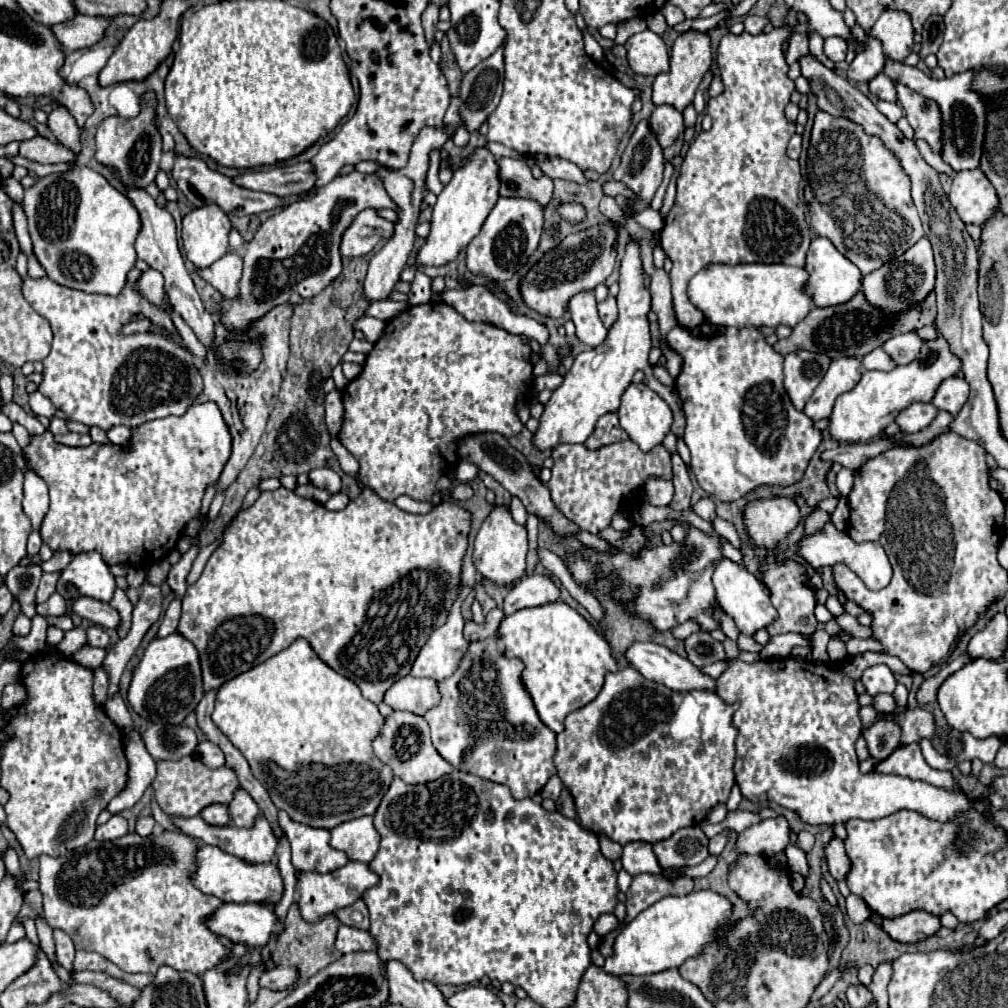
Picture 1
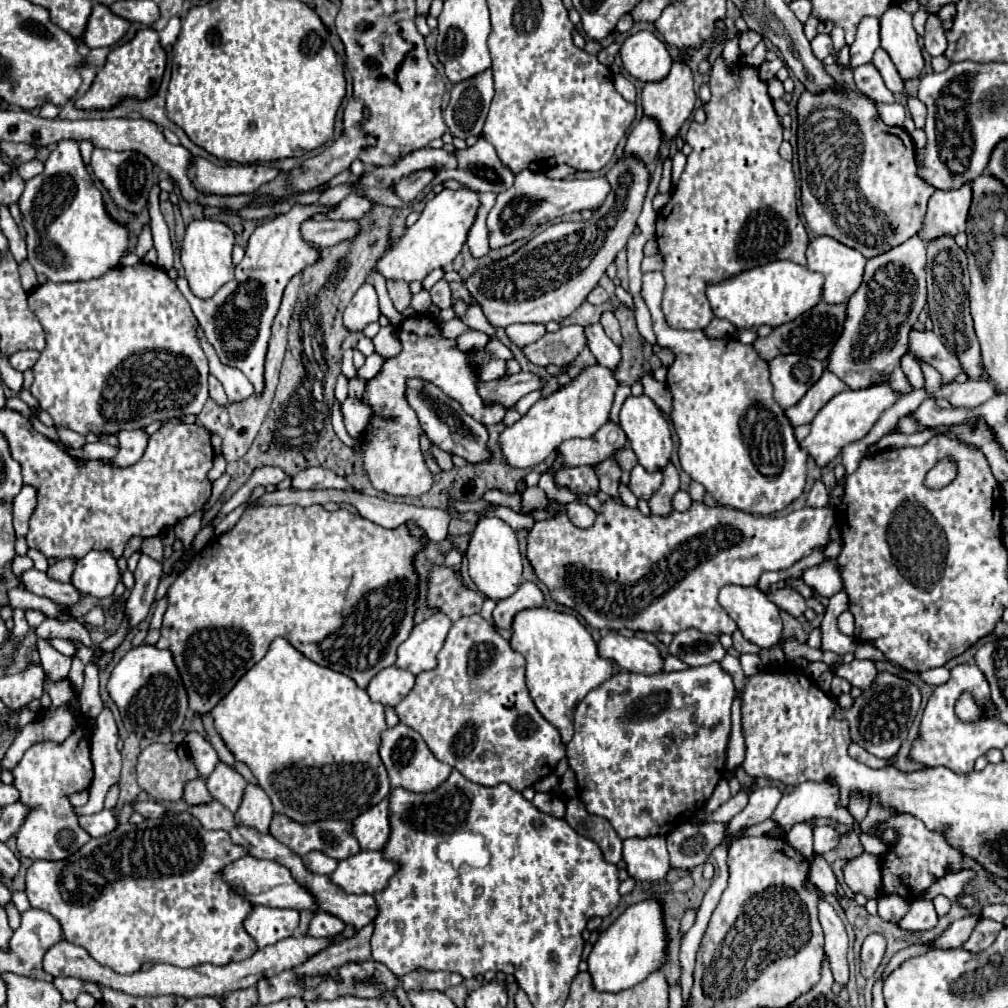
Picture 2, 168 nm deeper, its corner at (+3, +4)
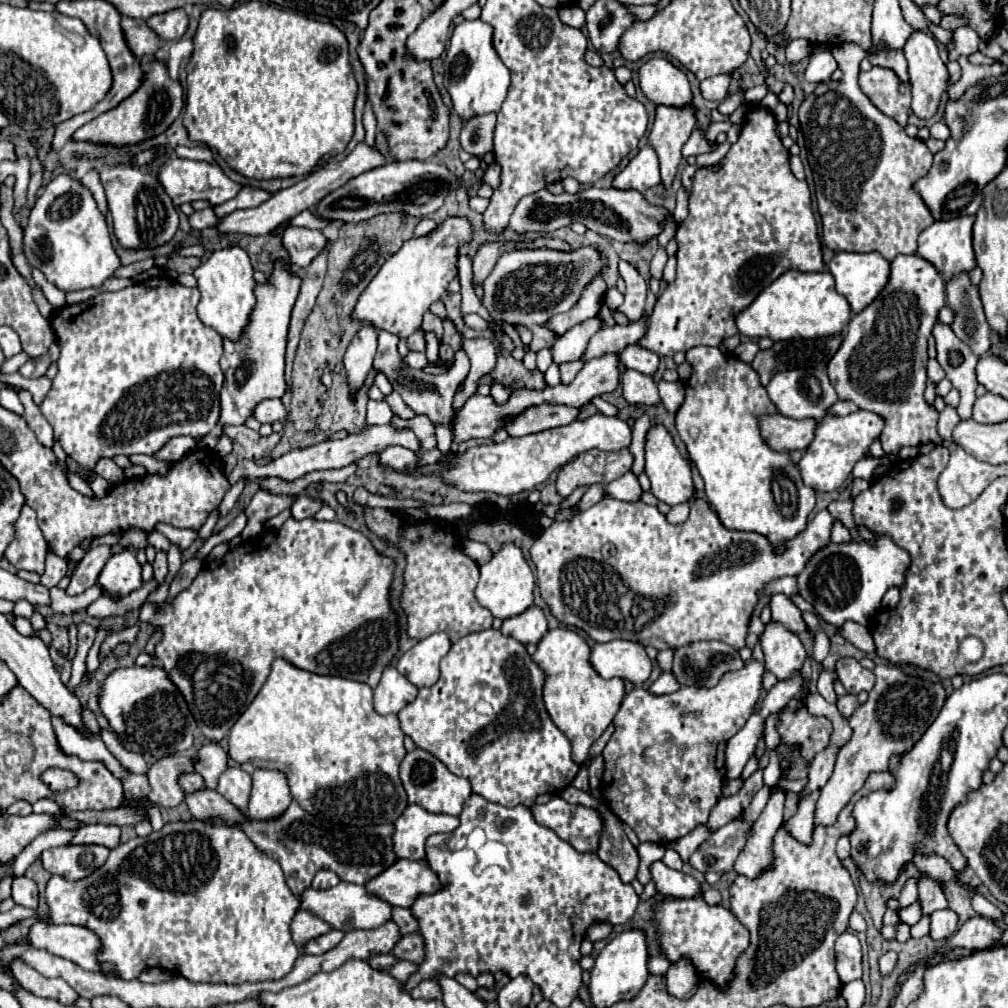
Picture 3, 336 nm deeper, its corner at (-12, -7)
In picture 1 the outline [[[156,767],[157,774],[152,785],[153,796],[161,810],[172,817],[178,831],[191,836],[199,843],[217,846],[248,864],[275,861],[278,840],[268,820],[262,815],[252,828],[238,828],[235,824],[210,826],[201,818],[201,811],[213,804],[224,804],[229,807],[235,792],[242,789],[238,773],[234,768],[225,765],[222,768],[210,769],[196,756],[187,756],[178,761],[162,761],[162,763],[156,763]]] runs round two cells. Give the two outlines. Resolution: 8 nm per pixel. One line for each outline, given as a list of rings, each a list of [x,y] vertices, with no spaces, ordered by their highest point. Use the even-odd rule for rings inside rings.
[[[187,756],[178,761],[156,763],[157,774],[152,785],[153,796],[161,810],[170,817],[191,819],[201,815],[203,809],[213,804],[228,806],[235,797],[235,792],[242,789],[238,773],[227,765],[210,769],[198,757]]]
[[[201,815],[194,816],[191,819],[172,817],[172,821],[178,831],[191,836],[197,842],[217,846],[217,848],[221,848],[223,851],[228,852],[228,854],[237,856],[237,858],[248,862],[248,864],[264,864],[275,861],[278,840],[268,820],[262,815],[252,828],[238,828],[235,824],[228,824],[228,826],[210,826],[205,823]]]

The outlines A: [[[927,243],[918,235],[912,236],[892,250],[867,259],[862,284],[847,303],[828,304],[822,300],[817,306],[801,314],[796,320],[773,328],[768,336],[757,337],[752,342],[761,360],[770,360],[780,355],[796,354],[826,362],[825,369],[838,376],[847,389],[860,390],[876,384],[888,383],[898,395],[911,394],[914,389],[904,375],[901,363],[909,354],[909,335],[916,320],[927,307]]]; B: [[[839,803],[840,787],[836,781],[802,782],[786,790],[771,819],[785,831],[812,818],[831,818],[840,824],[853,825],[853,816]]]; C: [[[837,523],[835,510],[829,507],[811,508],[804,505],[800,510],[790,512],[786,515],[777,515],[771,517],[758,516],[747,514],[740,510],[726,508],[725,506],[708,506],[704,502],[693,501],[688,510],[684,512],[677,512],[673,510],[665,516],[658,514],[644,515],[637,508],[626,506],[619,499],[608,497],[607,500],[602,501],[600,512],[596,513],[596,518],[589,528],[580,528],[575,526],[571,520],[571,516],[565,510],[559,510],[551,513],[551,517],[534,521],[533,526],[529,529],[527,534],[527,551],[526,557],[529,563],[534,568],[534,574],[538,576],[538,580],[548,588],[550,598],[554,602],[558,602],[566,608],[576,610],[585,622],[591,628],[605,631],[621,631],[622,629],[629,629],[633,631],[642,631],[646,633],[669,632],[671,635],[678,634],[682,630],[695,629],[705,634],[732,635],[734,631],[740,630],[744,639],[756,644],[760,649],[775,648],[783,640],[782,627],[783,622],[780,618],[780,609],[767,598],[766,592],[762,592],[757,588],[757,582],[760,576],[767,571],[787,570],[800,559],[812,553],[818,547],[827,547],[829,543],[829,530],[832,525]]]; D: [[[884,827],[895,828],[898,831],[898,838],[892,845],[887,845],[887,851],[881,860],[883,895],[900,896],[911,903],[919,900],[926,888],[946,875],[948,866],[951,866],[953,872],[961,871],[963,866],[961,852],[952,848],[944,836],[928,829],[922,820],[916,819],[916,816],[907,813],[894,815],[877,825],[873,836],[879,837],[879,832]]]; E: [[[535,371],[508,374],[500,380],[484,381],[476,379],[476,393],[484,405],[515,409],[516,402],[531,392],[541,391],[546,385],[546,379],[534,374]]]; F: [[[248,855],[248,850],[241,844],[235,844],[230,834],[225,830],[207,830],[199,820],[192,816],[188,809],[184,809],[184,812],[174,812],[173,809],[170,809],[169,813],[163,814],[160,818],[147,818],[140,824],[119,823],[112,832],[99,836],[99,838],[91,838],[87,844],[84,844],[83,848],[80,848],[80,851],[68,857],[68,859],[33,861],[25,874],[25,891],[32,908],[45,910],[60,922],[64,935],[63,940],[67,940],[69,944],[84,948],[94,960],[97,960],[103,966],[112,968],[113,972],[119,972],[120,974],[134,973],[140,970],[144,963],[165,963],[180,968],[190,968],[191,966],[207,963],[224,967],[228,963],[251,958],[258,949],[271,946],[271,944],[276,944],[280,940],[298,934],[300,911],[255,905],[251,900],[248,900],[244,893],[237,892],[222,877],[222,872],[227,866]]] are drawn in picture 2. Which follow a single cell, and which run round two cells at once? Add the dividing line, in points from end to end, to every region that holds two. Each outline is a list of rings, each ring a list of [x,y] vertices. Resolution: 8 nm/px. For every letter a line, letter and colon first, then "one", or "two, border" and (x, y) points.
A: two, border (847, 303), (841, 331), (827, 353), (826, 361)
B: one
C: two, border (756, 585), (740, 586), (726, 584), (717, 595), (718, 603), (736, 624), (737, 628)
D: one
E: one
F: two, border (255, 905), (243, 922), (243, 928), (257, 943), (259, 948)

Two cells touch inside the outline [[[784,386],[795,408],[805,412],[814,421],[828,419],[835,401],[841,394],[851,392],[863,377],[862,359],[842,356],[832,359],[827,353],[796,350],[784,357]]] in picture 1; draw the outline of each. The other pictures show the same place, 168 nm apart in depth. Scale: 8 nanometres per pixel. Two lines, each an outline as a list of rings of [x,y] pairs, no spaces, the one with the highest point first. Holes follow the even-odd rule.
[[[806,349],[790,352],[784,358],[784,386],[795,408],[803,411],[831,367],[832,358]]]
[[[855,356],[832,359],[831,367],[827,369],[819,387],[815,388],[813,396],[802,412],[814,421],[828,419],[837,397],[854,390],[861,377],[863,377],[862,359]]]

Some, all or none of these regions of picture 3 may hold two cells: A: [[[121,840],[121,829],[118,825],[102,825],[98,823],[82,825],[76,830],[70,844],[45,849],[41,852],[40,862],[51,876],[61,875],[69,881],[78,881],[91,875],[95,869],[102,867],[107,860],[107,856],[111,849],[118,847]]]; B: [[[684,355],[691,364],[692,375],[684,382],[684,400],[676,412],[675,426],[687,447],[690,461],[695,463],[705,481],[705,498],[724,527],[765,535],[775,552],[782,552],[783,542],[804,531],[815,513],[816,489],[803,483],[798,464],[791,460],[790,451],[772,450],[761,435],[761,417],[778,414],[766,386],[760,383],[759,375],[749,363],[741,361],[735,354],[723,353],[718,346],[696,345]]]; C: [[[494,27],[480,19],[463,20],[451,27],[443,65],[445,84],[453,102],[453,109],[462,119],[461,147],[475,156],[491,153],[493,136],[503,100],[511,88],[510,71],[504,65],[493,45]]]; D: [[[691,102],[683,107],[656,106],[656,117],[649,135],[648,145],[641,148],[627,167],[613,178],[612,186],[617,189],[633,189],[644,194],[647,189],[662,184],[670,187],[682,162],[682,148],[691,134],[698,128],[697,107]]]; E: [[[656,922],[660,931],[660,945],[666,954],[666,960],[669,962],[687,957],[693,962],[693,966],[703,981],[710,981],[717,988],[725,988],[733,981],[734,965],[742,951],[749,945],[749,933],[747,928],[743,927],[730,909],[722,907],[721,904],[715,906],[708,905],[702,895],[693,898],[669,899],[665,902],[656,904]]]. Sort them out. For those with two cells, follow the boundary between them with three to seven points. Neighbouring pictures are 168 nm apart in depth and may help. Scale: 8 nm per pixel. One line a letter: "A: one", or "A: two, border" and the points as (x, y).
A: two, border (70, 844), (101, 844), (109, 850)
B: one
C: two, border (497, 112), (476, 114), (462, 122)
D: two, border (649, 143), (658, 159), (662, 183)
E: one

